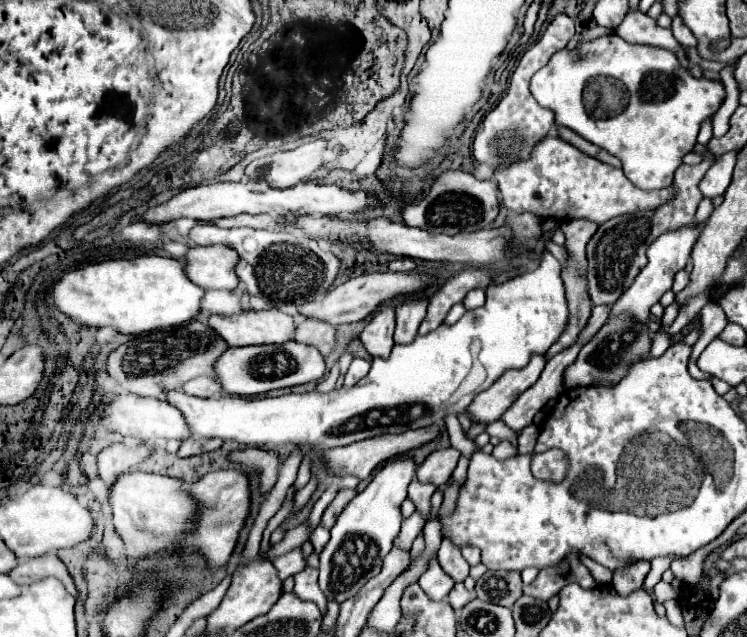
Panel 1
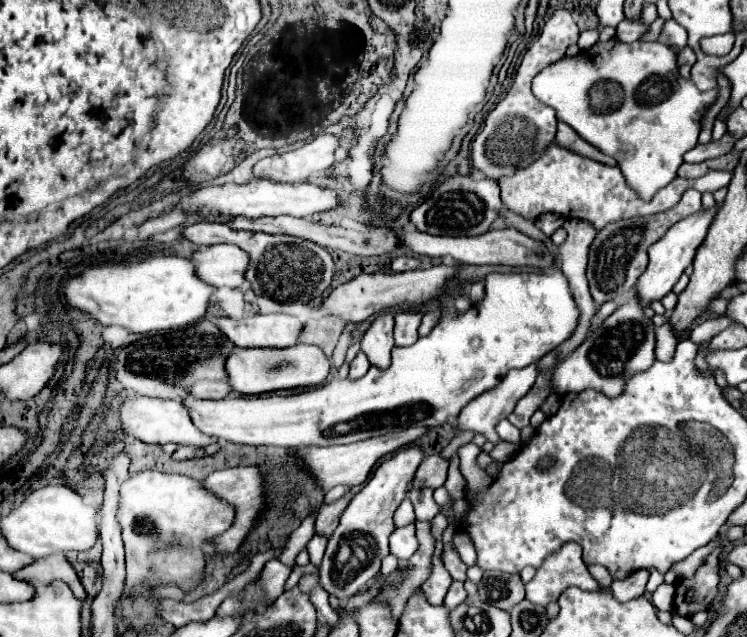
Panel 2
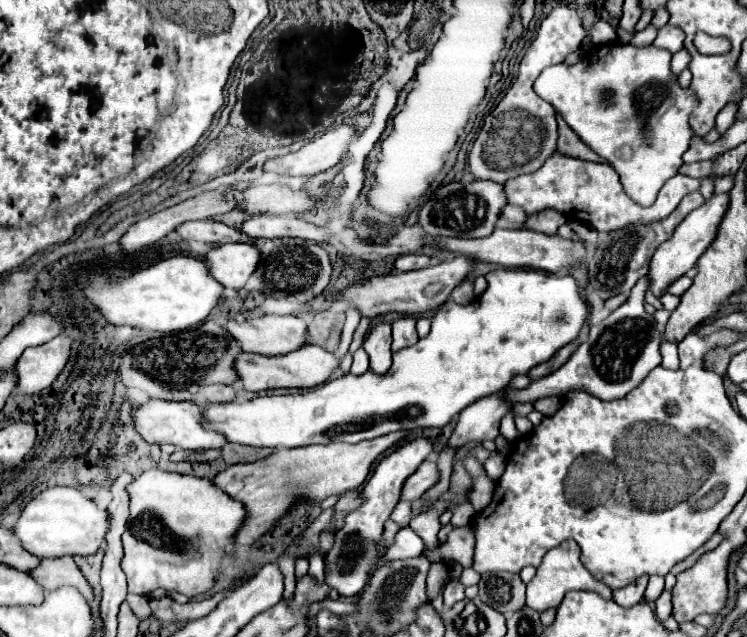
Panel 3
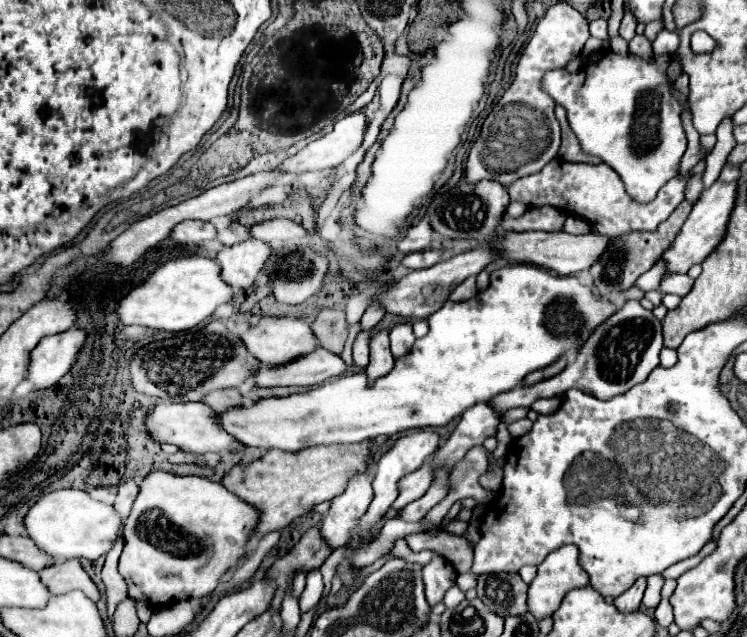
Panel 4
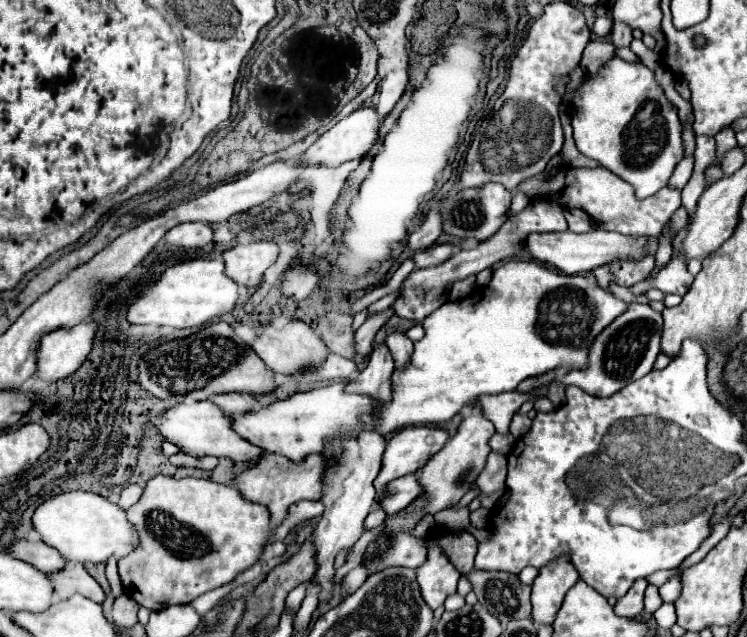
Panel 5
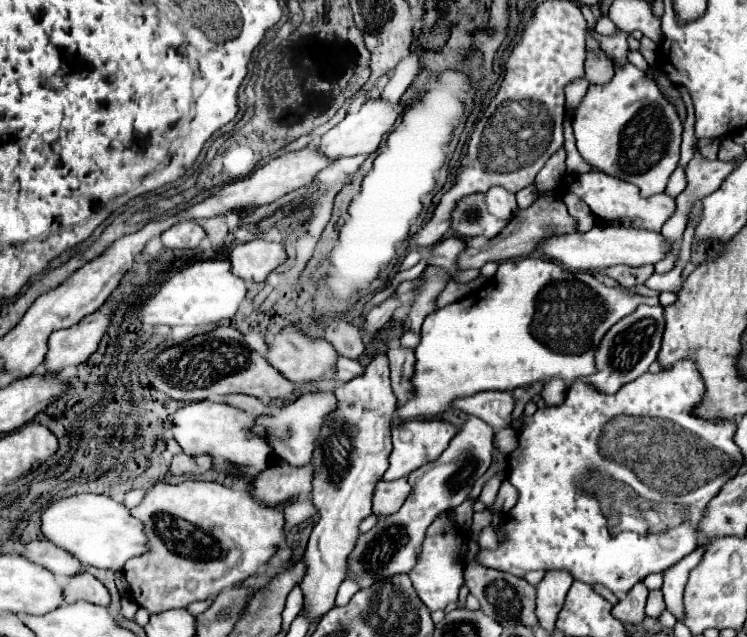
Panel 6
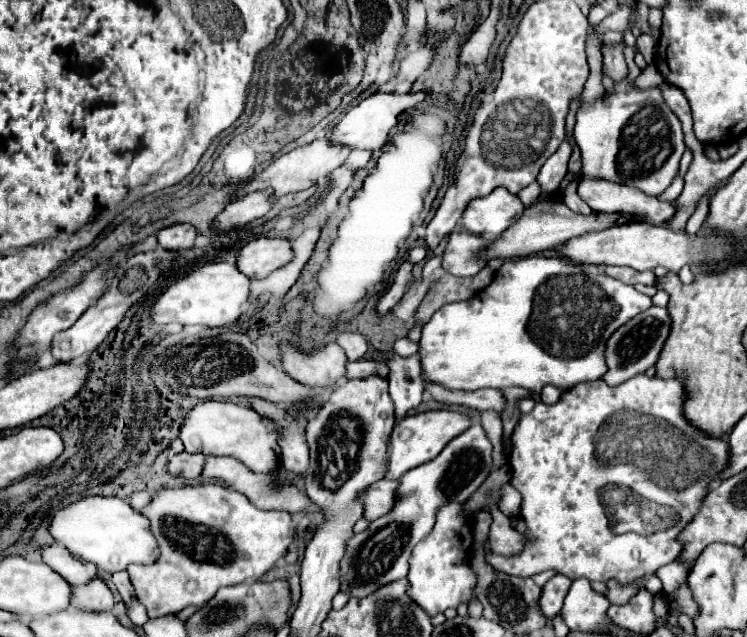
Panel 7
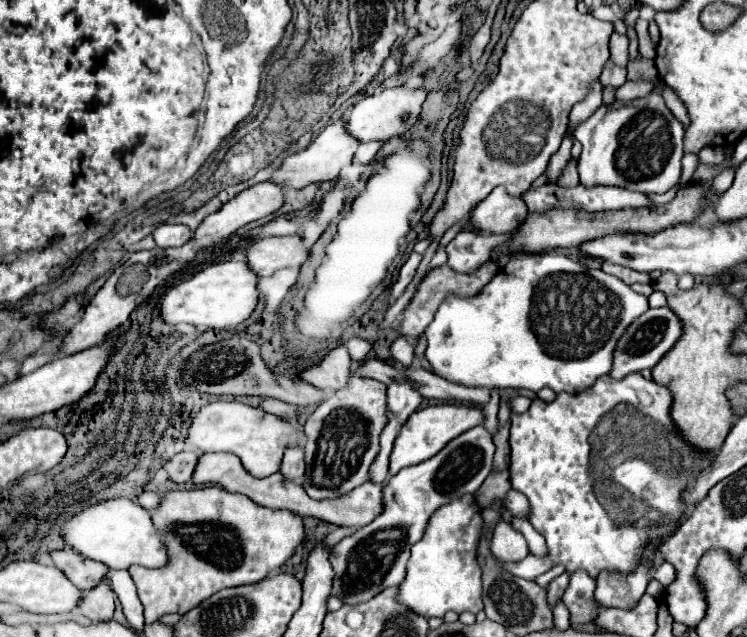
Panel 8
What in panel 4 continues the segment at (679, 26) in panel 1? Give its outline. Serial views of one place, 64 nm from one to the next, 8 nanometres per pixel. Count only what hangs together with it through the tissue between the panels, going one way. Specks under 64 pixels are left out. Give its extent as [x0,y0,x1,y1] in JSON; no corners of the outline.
[652,30,678,54]

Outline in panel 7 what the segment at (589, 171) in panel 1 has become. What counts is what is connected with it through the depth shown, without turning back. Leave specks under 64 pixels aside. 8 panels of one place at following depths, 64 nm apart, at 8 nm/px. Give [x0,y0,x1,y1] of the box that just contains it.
[578,178,674,224]

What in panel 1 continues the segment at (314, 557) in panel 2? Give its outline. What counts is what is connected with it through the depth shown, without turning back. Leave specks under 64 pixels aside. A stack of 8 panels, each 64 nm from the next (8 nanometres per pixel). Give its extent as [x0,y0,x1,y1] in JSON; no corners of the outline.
[310,526,330,554]

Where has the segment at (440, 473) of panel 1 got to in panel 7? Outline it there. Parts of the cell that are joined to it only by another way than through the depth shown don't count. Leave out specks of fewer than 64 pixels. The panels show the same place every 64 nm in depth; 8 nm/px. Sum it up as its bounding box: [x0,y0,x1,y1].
[360,480,396,522]

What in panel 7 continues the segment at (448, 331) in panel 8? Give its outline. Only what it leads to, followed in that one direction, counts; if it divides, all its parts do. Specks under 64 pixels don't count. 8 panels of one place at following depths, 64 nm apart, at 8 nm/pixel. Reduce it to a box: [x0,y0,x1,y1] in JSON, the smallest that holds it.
[420,256,652,392]

